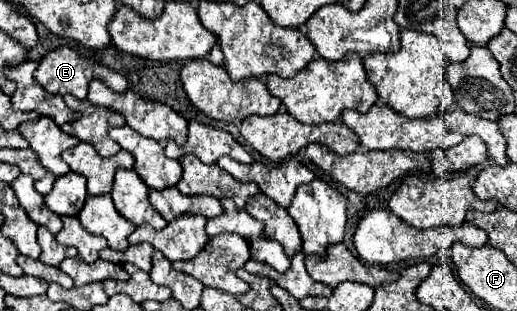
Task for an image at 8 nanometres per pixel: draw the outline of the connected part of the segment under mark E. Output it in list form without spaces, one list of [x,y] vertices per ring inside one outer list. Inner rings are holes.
[[[59,47],[59,49],[47,53],[47,55],[41,59],[41,63],[39,63],[37,71],[35,71],[35,81],[37,81],[47,93],[51,93],[51,95],[67,95],[67,93],[71,93],[73,97],[77,97],[77,99],[81,99],[81,101],[87,99],[87,89],[89,89],[89,83],[91,83],[93,79],[105,81],[105,83],[107,83],[109,87],[113,87],[113,91],[117,91],[117,93],[127,91],[127,79],[125,79],[123,75],[119,75],[119,73],[107,69],[105,65],[101,65],[101,63],[93,61],[93,59],[87,59],[87,57],[79,55],[75,49],[69,49],[69,47]]]

